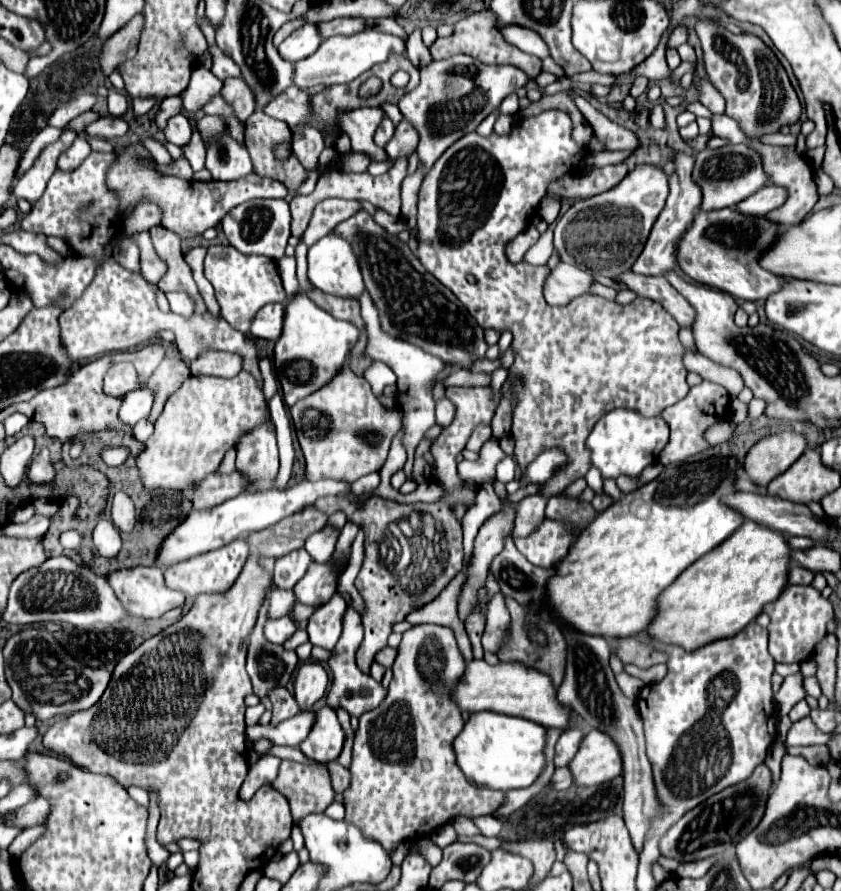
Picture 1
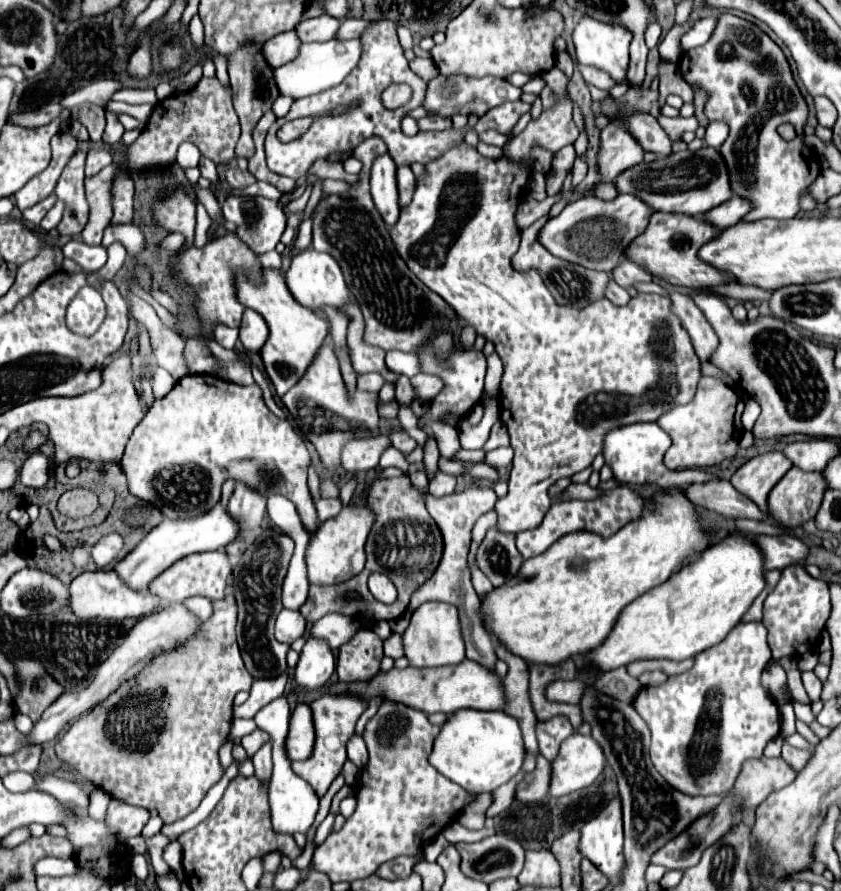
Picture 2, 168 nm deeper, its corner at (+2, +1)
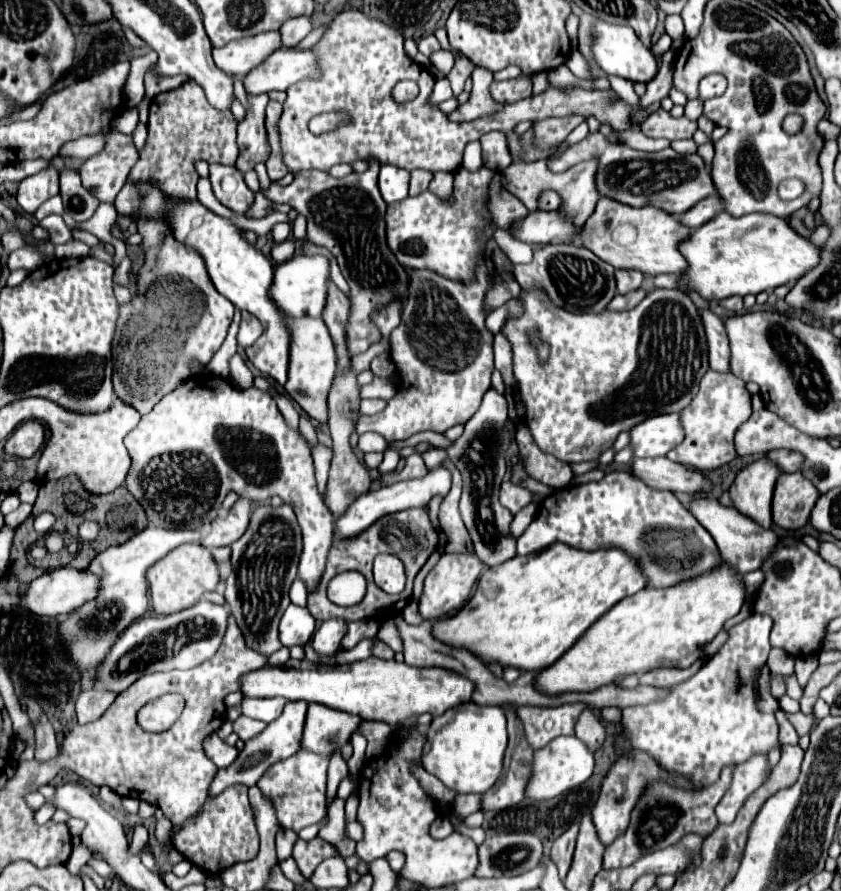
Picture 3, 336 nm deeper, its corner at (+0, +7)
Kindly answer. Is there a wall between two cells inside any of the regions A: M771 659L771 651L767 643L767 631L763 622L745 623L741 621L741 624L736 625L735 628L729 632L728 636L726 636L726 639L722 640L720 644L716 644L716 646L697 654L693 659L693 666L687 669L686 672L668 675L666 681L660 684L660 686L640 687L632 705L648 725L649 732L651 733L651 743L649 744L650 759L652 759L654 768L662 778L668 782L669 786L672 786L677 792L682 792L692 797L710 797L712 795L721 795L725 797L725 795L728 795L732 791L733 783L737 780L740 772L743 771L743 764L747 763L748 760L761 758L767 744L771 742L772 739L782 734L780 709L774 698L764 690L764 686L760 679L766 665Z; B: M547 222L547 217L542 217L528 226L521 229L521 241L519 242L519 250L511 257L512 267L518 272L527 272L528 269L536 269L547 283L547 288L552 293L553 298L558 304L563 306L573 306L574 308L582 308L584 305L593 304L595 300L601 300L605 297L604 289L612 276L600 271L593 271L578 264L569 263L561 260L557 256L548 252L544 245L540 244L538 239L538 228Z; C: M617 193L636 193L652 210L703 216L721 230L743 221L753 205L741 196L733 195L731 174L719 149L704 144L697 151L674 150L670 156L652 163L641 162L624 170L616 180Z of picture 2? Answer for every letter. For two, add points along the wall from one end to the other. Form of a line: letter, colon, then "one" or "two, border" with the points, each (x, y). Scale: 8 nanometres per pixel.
A: one
B: one
C: two, border (733, 195), (730, 199), (702, 215)

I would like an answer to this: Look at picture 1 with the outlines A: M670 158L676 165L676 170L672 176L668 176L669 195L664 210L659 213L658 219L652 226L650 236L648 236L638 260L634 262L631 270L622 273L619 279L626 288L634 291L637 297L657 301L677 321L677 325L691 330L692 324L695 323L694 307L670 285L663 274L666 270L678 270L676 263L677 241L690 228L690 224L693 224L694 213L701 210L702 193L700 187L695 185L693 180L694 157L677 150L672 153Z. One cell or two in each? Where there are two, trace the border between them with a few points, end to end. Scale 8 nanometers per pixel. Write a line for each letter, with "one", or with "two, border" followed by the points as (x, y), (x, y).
A: two, border (630, 270), (640, 274), (662, 276)

